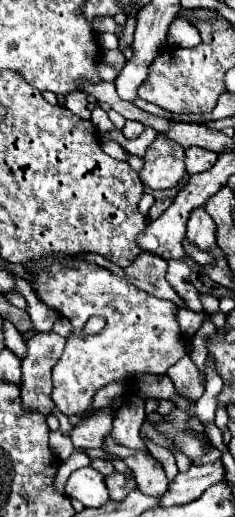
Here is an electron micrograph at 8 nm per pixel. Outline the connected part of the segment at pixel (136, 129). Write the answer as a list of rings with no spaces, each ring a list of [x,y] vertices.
[[[127,121],[125,127],[123,127],[123,135],[127,139],[135,139],[135,137],[139,137],[143,133],[143,129],[145,129],[143,123],[139,123],[139,121]]]

